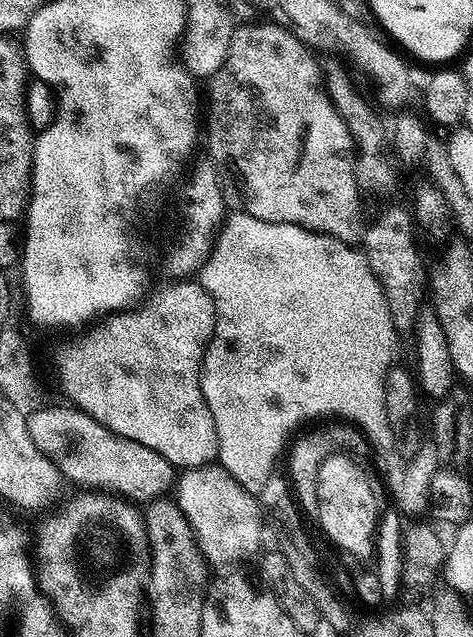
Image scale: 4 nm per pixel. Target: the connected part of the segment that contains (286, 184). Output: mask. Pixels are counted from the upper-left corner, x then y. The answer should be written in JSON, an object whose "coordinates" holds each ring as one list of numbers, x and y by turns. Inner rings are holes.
{"coordinates":[[264,22,268,24,244,24,241,23,236,31,232,33,232,44,228,47,226,62,207,81,208,96,206,92,206,136,208,132,208,152,217,160,215,163,221,169,233,168,238,175,244,179,244,189,240,196,244,199,243,211,249,212,254,218,266,222,278,222,279,224,297,224,308,228,312,232,321,232,327,236,338,238,343,244,359,245,364,238,366,219,364,212,360,209,362,193,356,184,356,154,353,151,352,134,342,114,338,112,332,100,328,96,328,89,322,75,322,67,315,60,313,49,296,37,288,28,275,22]]}

